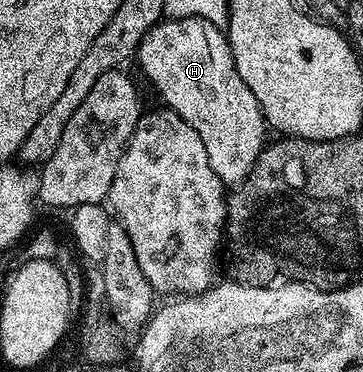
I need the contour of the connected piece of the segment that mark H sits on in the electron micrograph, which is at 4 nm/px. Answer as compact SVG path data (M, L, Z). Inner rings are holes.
M167 18L159 21L141 40L137 51L138 62L140 72L159 93L163 101L160 103L166 109L177 112L177 116L181 116L181 120L185 120L185 124L201 136L201 144L205 144L205 152L209 152L209 164L213 164L213 172L217 172L219 179L224 184L242 182L265 148L263 137L269 134L269 130L257 104L257 96L249 92L245 80L241 80L237 72L226 33L216 23L204 18Z

